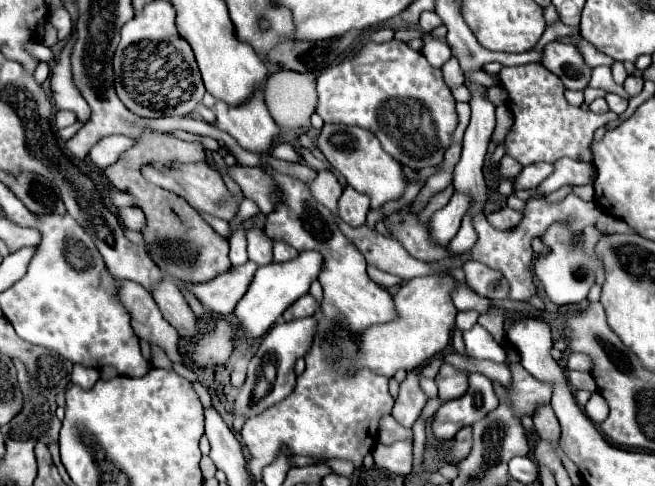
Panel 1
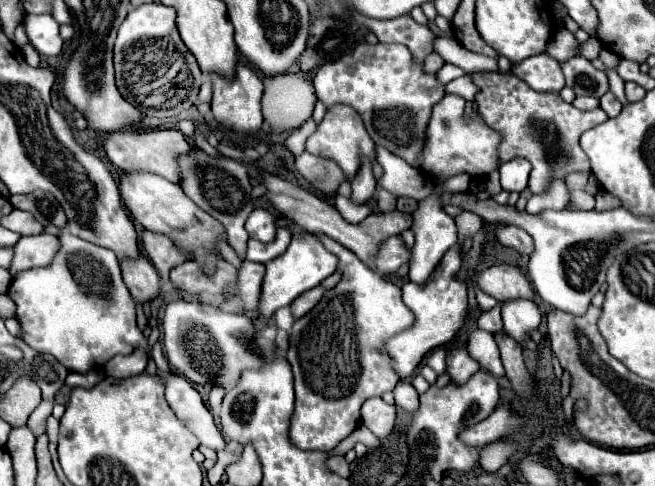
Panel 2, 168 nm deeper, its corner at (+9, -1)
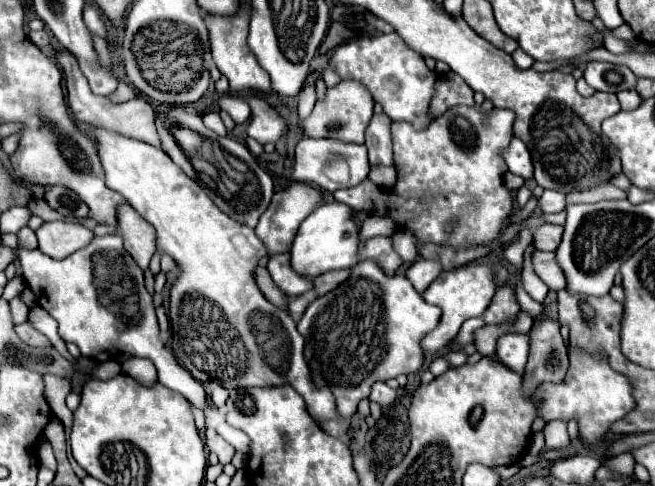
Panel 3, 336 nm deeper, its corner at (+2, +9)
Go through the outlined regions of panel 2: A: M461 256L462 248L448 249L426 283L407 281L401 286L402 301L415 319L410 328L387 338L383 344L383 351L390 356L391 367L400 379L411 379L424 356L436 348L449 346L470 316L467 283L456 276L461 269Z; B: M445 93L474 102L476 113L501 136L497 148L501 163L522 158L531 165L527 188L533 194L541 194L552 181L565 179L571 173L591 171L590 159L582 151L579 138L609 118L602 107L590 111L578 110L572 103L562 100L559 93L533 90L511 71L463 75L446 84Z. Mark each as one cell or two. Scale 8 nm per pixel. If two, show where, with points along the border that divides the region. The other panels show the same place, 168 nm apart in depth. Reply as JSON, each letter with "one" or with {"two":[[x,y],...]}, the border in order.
{"A":"one","B":{"two":[[471,75],[470,78],[478,89],[474,103]]}}

